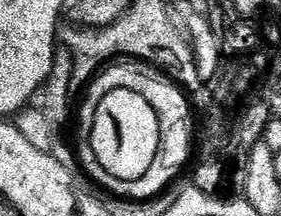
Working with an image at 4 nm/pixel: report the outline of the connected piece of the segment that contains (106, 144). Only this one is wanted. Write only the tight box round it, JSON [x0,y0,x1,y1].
[90,88,158,179]

